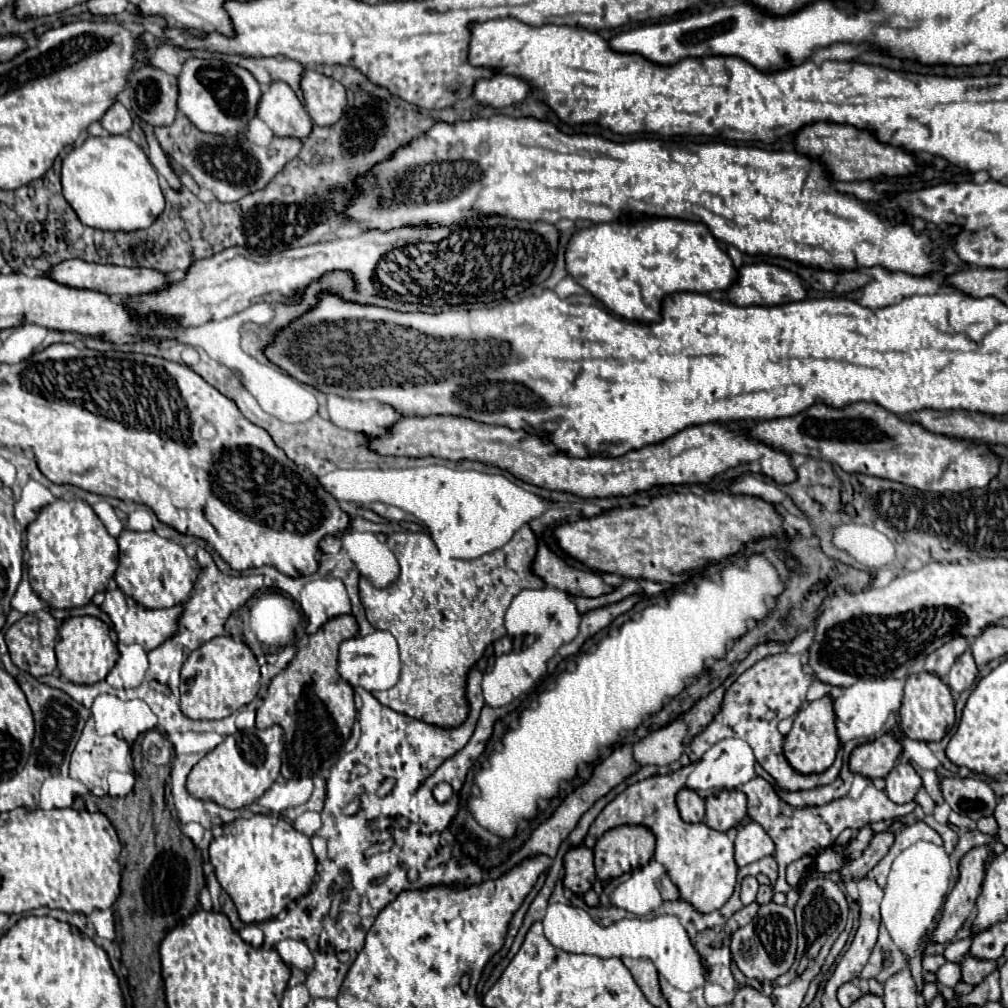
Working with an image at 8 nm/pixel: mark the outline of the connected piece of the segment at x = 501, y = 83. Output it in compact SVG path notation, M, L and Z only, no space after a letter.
M497 73L493 79L481 79L475 83L473 97L483 103L491 105L495 109L513 105L523 101L531 93L531 85L515 75L503 75Z

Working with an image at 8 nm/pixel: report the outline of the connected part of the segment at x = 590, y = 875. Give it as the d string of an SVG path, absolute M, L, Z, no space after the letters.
M585 845L571 847L565 855L565 887L577 895L585 895L593 887L595 879L593 849Z

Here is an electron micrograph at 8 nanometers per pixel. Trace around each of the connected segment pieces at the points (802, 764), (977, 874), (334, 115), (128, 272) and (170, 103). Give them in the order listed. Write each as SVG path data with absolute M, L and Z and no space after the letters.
M823 697L817 701L807 703L807 707L803 707L793 721L791 731L785 735L785 757L787 761L793 765L795 771L799 773L821 773L827 767L831 767L831 763L835 761L839 749L839 737L837 737L837 729L835 729L835 711L833 711L833 701L831 697Z
M981 845L963 857L961 867L959 867L959 871L961 871L959 881L945 901L943 917L939 919L937 929L933 931L933 941L937 941L937 943L951 941L955 937L955 933L961 929L961 925L973 913L975 901L981 893L981 883L985 877L987 855L989 855L989 849L985 845Z
M307 67L303 71L301 91L305 109L315 125L333 125L347 107L345 87L333 77L317 73L313 67Z
M67 259L57 265L53 265L47 273L53 281L75 287L75 289L91 289L105 293L109 297L127 297L127 295L141 295L141 293L151 293L155 289L163 289L169 281L163 277L163 273L145 269L145 267L119 267L119 265L99 265L99 263L87 263L83 259Z
M145 65L129 75L125 91L131 97L131 109L153 127L171 125L177 115L177 79L165 71Z

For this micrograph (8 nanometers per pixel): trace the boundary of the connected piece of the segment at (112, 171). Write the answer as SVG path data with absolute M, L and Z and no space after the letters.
M89 135L65 155L61 171L63 195L81 223L89 227L103 231L147 229L163 211L165 199L157 173L143 149L125 135Z

